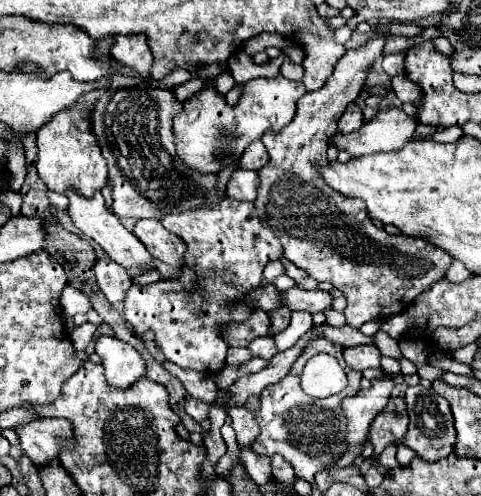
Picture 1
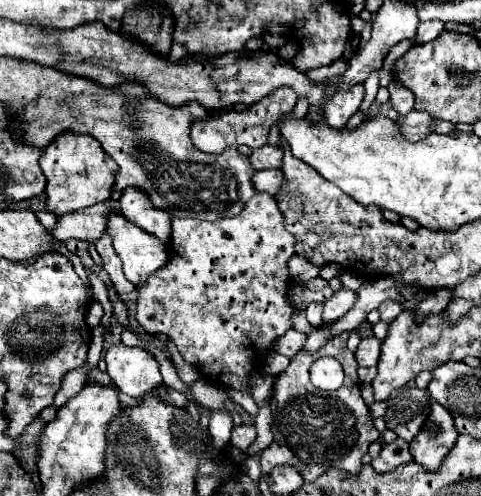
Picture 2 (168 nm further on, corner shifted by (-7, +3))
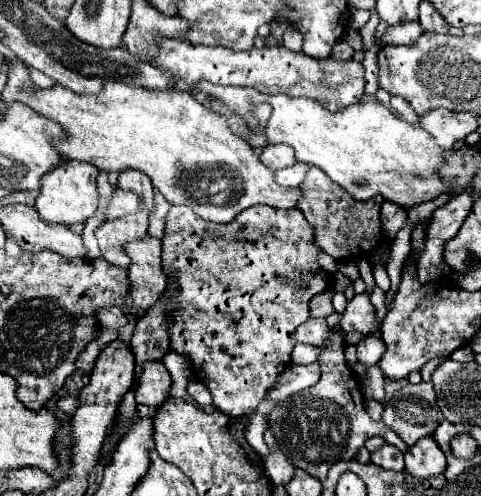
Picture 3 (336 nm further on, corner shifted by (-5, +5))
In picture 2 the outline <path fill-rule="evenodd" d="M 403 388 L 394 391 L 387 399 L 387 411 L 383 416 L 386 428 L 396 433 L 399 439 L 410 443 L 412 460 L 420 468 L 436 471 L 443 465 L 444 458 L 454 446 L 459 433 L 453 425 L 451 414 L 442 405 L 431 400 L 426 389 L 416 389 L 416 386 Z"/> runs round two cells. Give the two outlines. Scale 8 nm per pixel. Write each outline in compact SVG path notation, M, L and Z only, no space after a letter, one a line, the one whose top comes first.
M403 386L400 391L394 393L387 399L387 411L383 418L386 428L396 433L399 439L411 442L416 435L423 429L424 422L427 421L431 413L431 395L426 389L416 389L415 387Z
M433 400L430 402L431 413L424 422L423 429L409 442L409 448L412 460L420 468L436 471L443 465L444 458L454 446L459 433L448 410Z

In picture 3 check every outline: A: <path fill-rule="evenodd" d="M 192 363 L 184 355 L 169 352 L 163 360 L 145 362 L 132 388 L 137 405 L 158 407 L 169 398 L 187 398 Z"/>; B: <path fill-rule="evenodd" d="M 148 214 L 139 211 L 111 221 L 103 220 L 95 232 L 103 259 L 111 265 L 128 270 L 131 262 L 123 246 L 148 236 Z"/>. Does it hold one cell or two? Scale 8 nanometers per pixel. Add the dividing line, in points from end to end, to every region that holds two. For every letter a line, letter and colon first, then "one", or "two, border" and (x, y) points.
A: two, border (163, 360), (163, 365), (171, 378), (171, 384), (165, 399)
B: one

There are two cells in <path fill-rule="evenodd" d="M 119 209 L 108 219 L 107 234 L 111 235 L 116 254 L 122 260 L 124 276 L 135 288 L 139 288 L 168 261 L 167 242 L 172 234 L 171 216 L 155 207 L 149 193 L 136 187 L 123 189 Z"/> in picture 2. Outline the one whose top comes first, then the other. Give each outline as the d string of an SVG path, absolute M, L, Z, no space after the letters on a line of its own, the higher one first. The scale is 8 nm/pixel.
M136 187L123 189L119 200L119 212L127 221L144 231L159 237L162 241L171 239L171 216L162 209L155 207L149 193Z
M120 212L110 215L107 234L111 235L116 254L122 260L124 276L135 288L139 288L143 283L146 283L146 280L156 274L156 271L168 261L169 247L167 242L144 231L141 227L133 225Z

